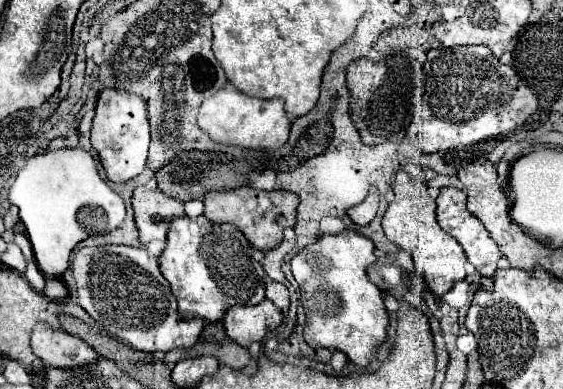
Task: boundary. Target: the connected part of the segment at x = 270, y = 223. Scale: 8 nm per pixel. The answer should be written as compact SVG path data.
M244 186L230 192L208 192L208 196L204 198L204 216L210 222L236 224L252 246L266 252L282 242L286 228L294 228L296 206L298 206L298 196L294 192L286 190L266 192L252 186Z

